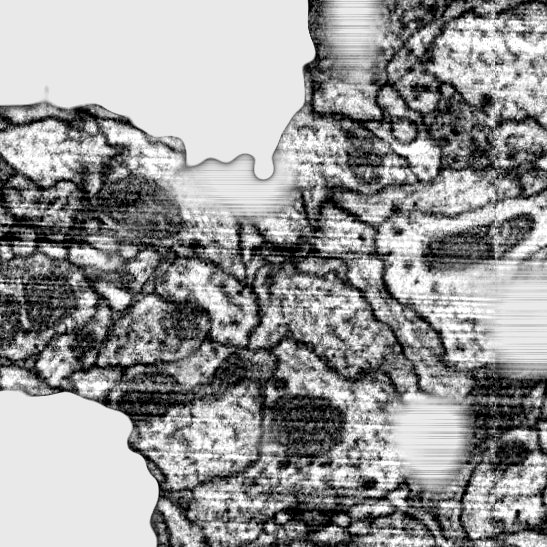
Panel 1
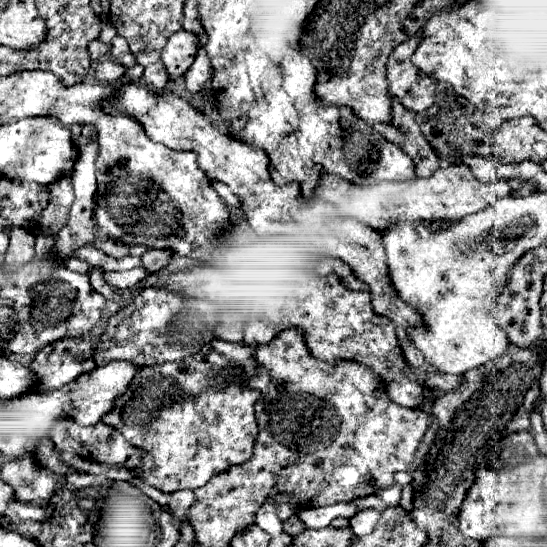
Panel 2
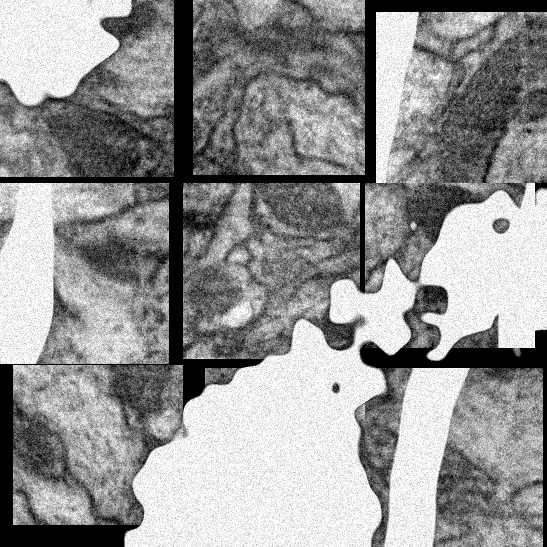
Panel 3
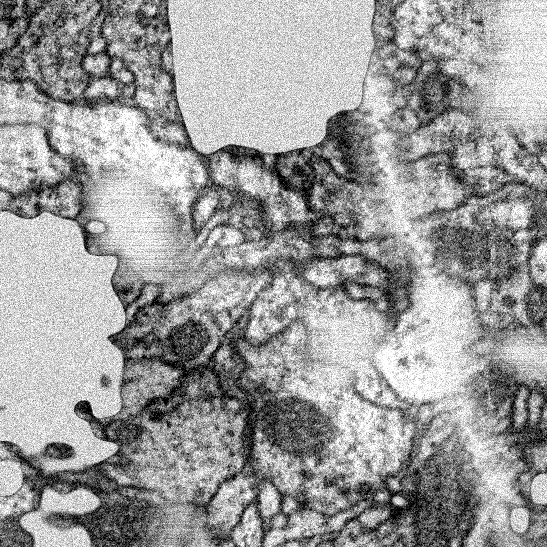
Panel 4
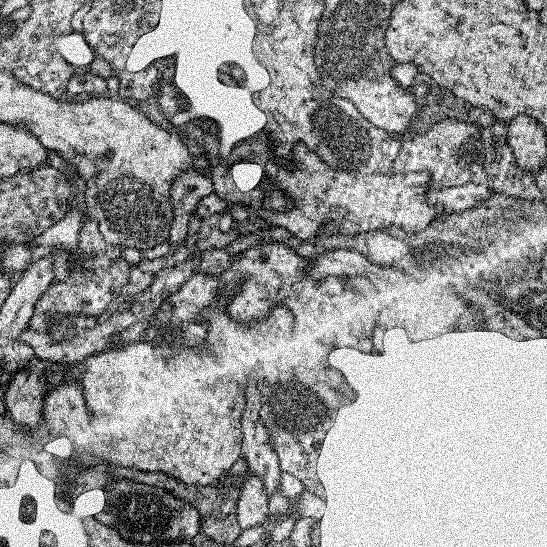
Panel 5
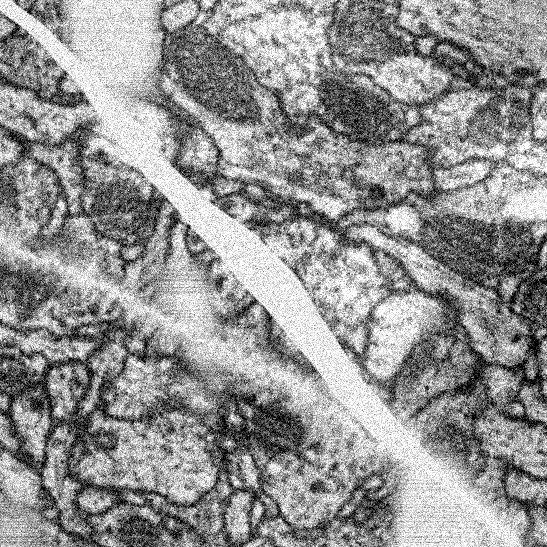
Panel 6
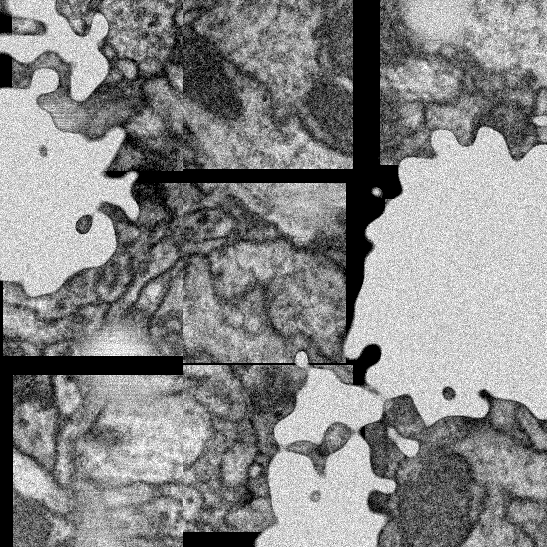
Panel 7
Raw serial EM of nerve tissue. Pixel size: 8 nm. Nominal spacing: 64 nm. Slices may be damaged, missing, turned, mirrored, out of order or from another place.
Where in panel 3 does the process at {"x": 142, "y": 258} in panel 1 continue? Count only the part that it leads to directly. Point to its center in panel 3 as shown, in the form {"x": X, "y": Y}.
{"x": 332, "y": 248}

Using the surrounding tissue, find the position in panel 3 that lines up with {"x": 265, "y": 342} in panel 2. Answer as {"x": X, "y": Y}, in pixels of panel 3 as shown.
{"x": 256, "y": 149}

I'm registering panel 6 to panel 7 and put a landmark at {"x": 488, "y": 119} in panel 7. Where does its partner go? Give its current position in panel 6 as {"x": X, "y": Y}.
{"x": 484, "y": 113}

